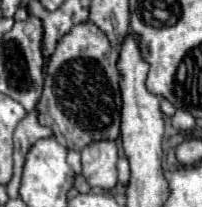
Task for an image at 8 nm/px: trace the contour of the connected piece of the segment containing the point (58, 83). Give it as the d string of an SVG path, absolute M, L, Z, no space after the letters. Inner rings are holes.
M91 21L75 25L71 33L67 33L55 53L51 55L47 67L45 67L45 89L39 99L39 123L47 125L53 129L55 139L65 145L67 149L81 151L85 145L93 141L103 141L103 139L117 139L119 137L119 127L121 127L121 91L119 91L119 69L117 69L119 53L111 49L111 43L107 35L93 25Z

